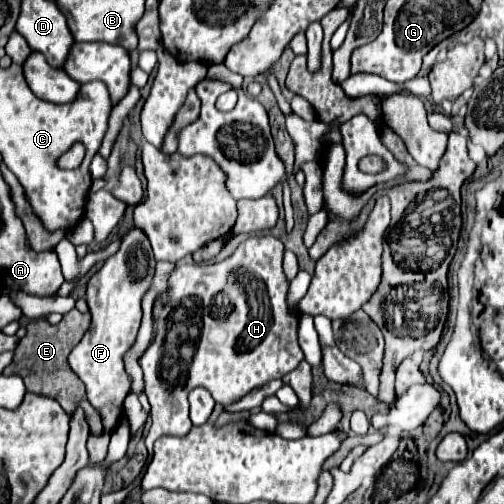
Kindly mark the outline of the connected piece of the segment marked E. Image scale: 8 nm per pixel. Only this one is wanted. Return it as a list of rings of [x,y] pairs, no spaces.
[[[72,309],[70,313],[66,313],[58,325],[50,325],[46,319],[36,319],[32,323],[28,323],[28,327],[26,327],[28,333],[20,339],[20,343],[14,351],[14,359],[4,369],[4,373],[20,375],[30,393],[54,397],[64,407],[64,411],[68,411],[68,415],[72,415],[76,405],[84,401],[84,411],[86,411],[86,419],[90,423],[90,433],[100,433],[102,425],[100,425],[98,411],[86,401],[84,383],[80,381],[80,377],[76,377],[76,373],[72,373],[72,369],[68,365],[68,353],[82,339],[88,325],[90,325],[90,313],[80,313],[78,309]]]

